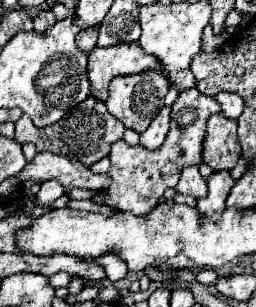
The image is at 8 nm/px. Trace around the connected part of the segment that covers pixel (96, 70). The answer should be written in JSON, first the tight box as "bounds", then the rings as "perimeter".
{"bounds":[89,42,165,100],"perimeter":[[[137,42],[119,44],[109,48],[93,48],[89,52],[89,82],[91,94],[97,100],[107,100],[109,82],[121,74],[139,74],[145,70],[159,70],[165,74],[163,64],[155,56],[145,54]]]}

